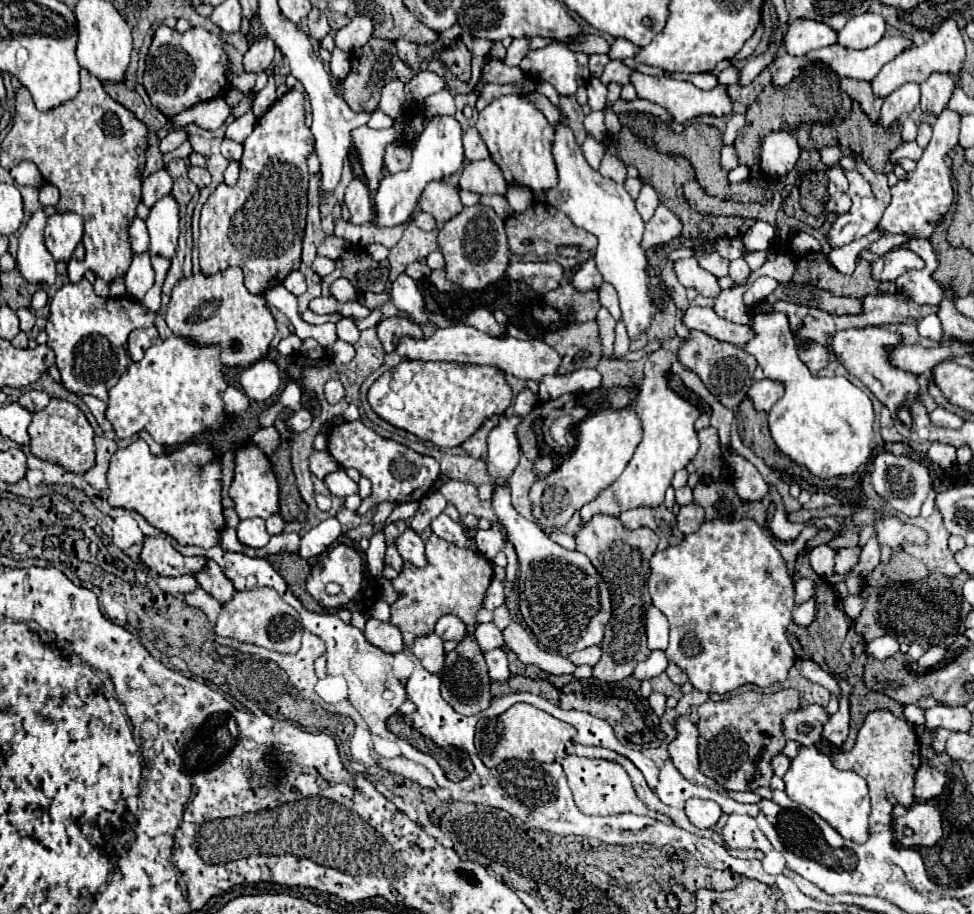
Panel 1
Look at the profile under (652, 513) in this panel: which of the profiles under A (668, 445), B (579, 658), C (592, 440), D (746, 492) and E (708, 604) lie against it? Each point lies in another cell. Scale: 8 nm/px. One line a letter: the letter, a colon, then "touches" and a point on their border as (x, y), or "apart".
A: touches (641, 506)
B: apart
C: apart
D: apart
E: touches (672, 545)

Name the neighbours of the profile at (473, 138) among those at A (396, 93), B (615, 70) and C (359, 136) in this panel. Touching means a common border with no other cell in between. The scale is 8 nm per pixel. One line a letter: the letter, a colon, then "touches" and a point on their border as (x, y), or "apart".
A: apart
B: apart
C: apart

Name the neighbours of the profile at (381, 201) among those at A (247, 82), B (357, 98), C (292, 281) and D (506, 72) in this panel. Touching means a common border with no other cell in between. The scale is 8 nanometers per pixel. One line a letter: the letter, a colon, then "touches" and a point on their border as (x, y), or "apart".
A: apart
B: apart
C: apart
D: apart

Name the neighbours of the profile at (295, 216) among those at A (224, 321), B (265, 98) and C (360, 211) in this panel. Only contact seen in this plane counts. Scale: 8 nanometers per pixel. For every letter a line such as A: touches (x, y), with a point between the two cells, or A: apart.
A: touches (242, 277)
B: touches (267, 109)
C: apart

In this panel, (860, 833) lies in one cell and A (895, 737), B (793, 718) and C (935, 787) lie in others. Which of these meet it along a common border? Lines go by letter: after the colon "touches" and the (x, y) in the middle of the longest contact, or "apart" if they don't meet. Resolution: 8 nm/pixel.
A: touches (850, 770)
B: touches (806, 746)
C: apart

